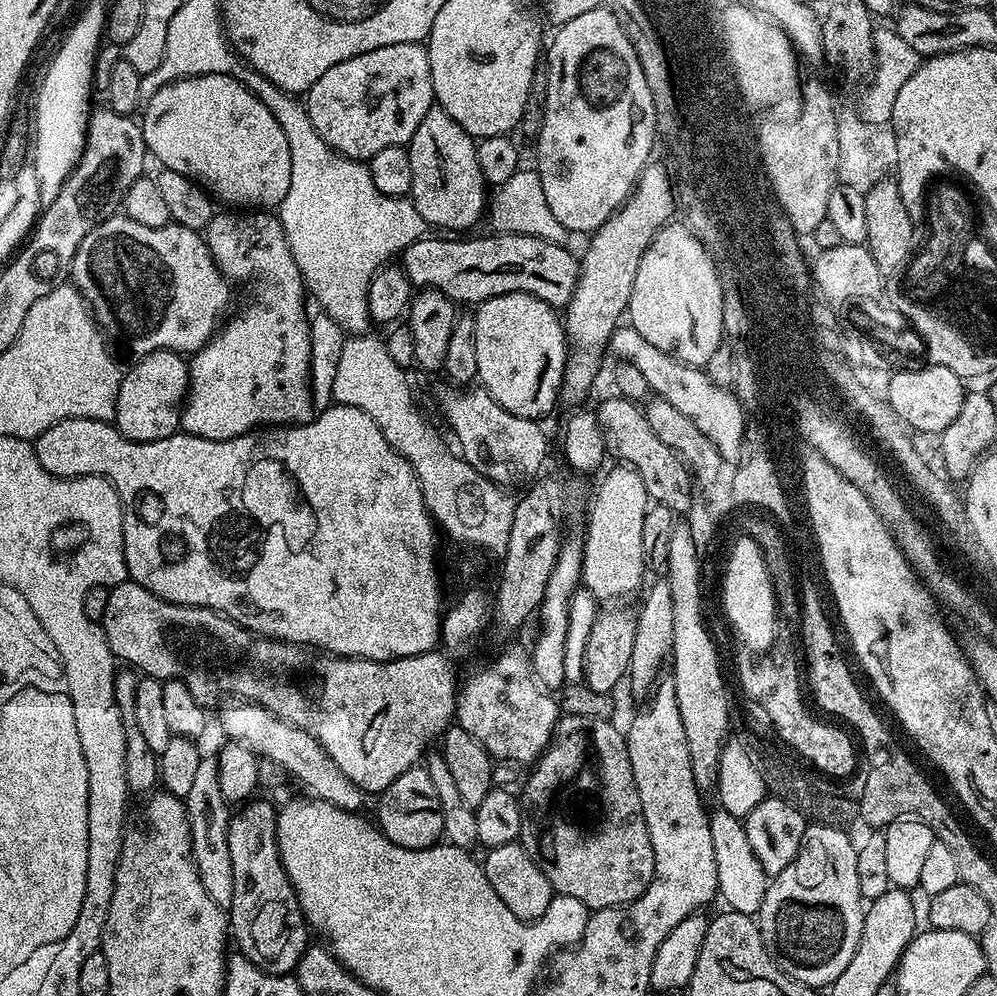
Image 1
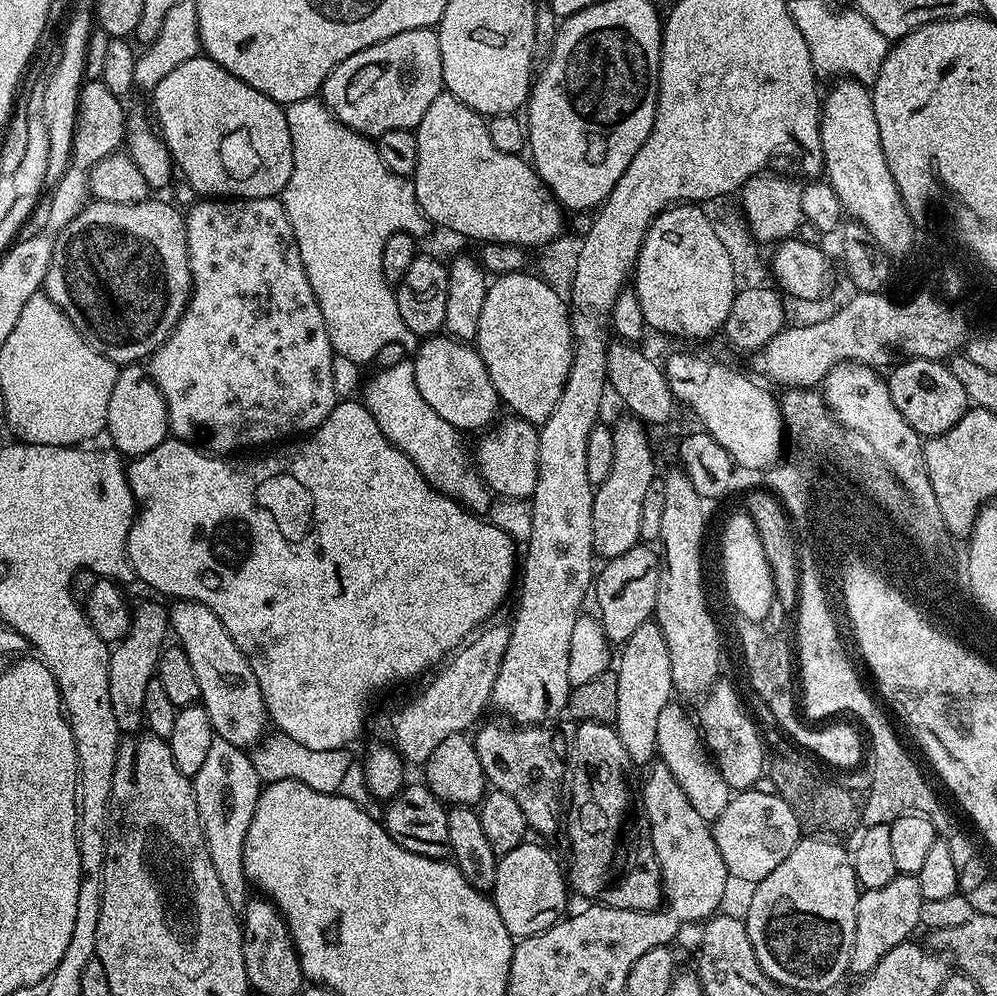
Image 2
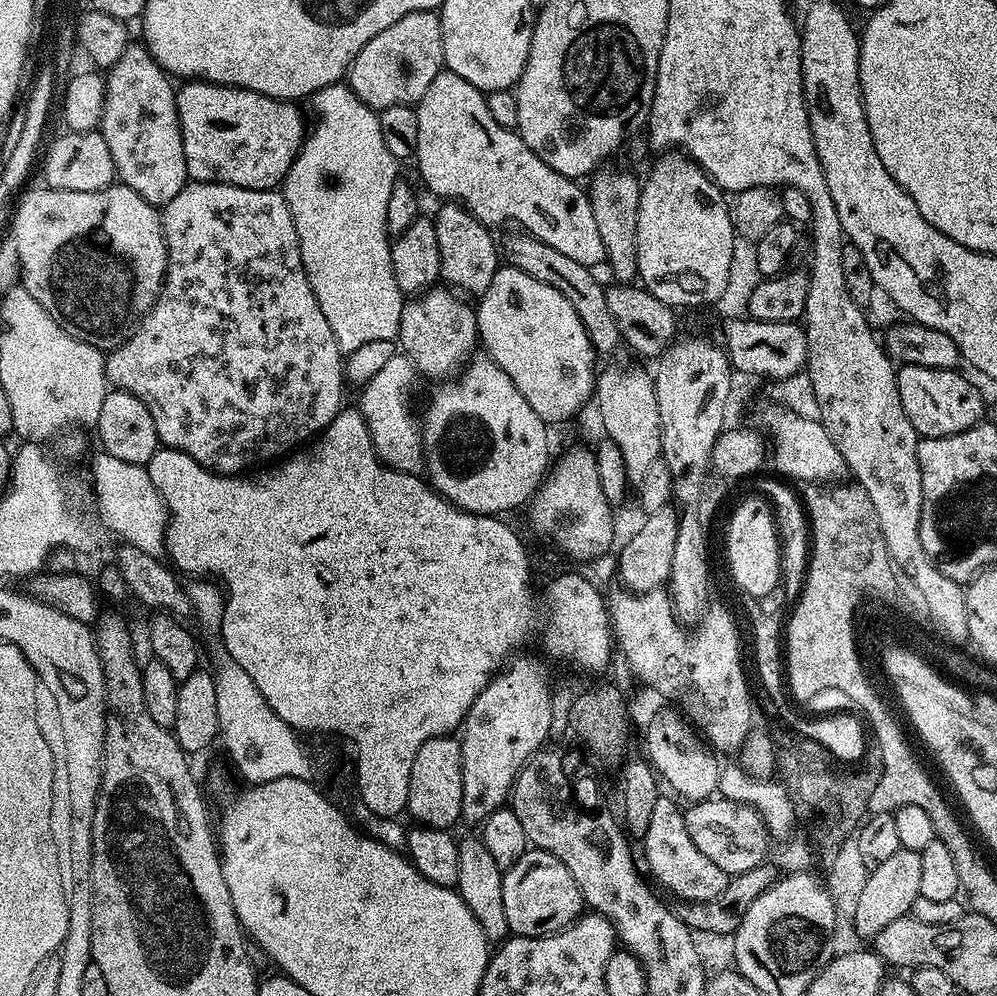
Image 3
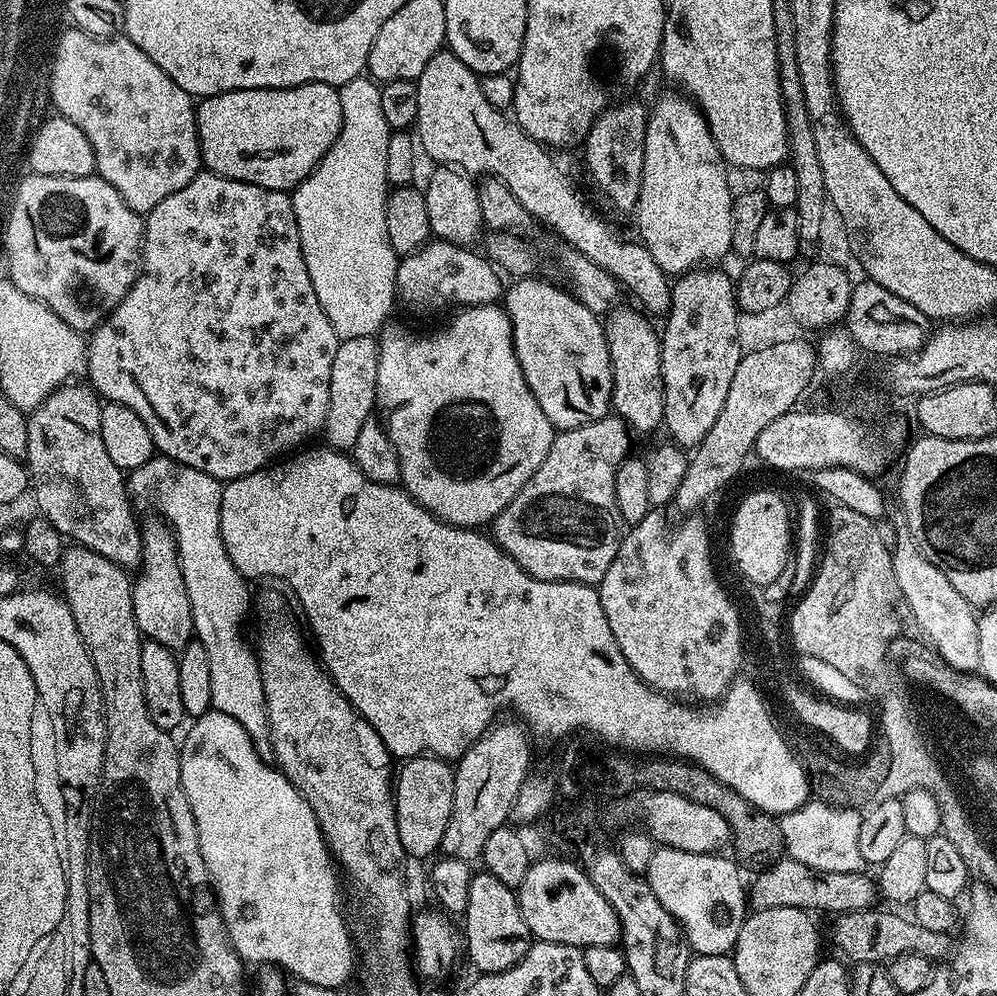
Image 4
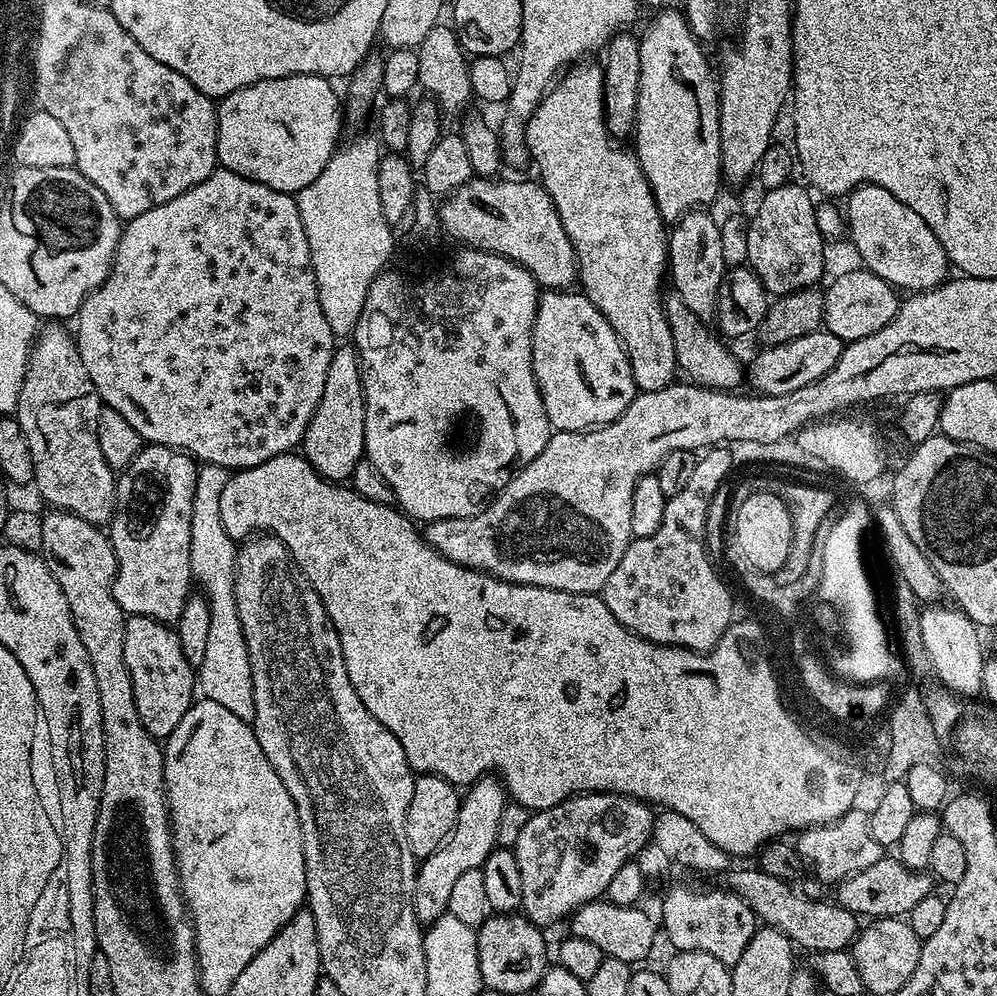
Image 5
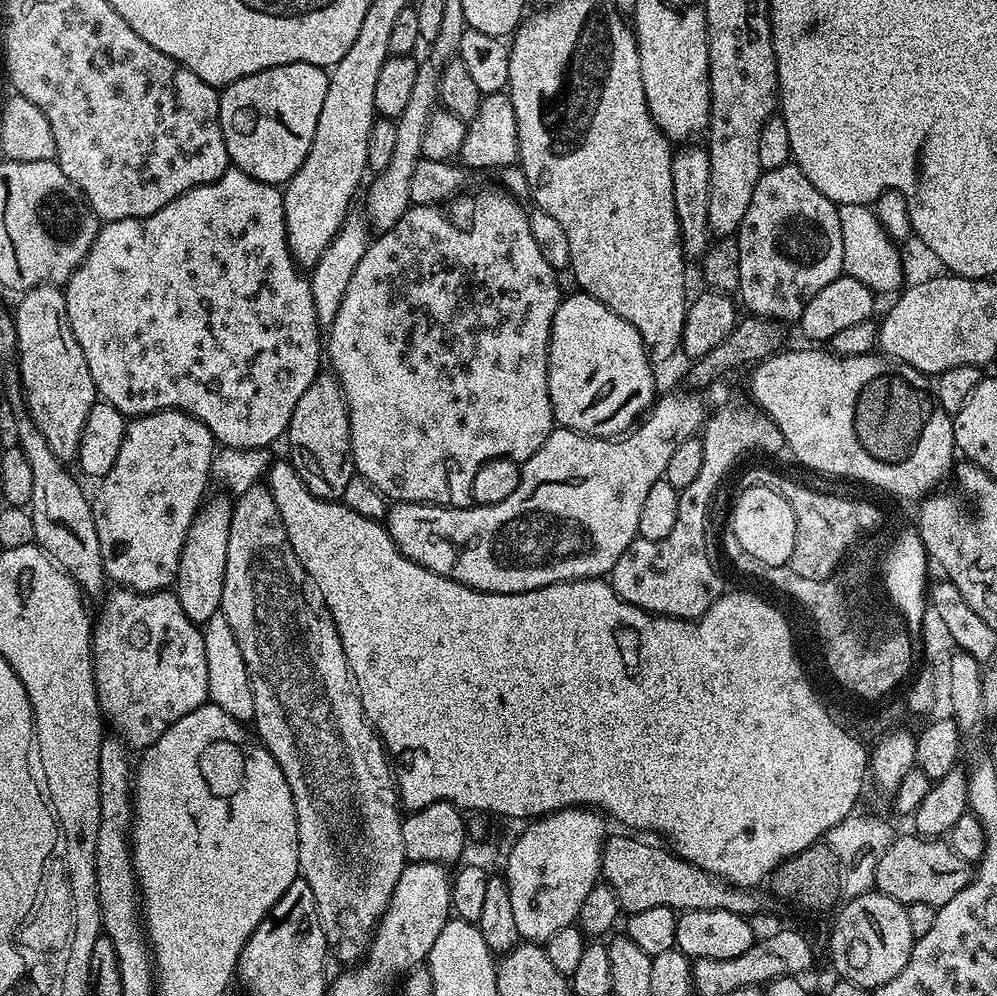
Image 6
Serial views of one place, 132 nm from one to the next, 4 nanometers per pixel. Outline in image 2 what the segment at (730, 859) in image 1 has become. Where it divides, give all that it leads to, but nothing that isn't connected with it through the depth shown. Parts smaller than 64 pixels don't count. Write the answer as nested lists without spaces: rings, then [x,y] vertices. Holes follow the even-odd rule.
[[[677,702],[668,703],[659,713],[656,751],[670,774],[674,774],[682,794],[690,798],[690,806],[694,806],[694,810],[698,810],[704,820],[711,822],[718,819],[722,810],[726,810],[730,789],[704,746],[697,721],[693,717],[691,720],[687,710]]]

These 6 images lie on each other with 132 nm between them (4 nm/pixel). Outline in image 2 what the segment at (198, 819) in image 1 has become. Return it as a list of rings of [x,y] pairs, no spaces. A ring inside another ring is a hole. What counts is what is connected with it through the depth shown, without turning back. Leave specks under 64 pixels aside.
[[[217,736],[213,737],[205,763],[192,781],[204,840],[210,850],[211,862],[217,871],[223,893],[232,909],[243,911],[250,899],[250,885],[244,868],[244,842],[246,830],[257,808],[262,781],[257,776],[251,755],[245,749]]]

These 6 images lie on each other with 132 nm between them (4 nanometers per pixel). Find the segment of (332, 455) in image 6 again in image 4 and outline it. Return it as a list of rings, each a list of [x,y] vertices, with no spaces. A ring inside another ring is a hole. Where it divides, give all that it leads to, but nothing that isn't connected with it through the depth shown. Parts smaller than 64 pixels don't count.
[[[376,336],[346,338],[334,354],[334,366],[330,370],[330,406],[322,429],[327,447],[350,450],[362,426],[373,415],[376,408],[376,387],[378,386],[378,350],[380,342]]]

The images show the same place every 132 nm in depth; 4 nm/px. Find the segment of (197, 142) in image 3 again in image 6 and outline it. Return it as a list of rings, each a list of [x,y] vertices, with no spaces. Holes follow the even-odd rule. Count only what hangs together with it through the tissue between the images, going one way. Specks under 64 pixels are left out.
[[[294,62],[267,68],[249,76],[243,76],[220,92],[220,125],[226,142],[228,159],[250,178],[277,186],[287,185],[294,173],[302,166],[314,142],[318,112],[328,90],[329,73],[321,65]]]

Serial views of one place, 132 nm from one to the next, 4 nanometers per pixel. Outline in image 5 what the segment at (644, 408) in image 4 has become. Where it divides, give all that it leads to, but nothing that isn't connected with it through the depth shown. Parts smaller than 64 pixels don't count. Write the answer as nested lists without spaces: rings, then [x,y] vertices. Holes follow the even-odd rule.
[[[577,62],[571,65],[559,77],[555,87],[544,95],[542,102],[536,107],[534,114],[524,126],[524,147],[531,163],[532,160],[536,163],[536,168],[540,171],[540,176],[538,176],[539,183],[543,185],[545,191],[548,192],[553,200],[553,204],[557,208],[558,217],[561,218],[561,224],[565,227],[566,235],[570,238],[570,242],[573,243],[578,269],[578,284],[582,289],[583,295],[587,296],[589,302],[606,318],[606,322],[610,322],[614,334],[622,342],[632,367],[637,389],[642,392],[653,392],[654,390],[662,390],[668,384],[673,383],[678,376],[678,365],[674,354],[674,337],[670,335],[670,322],[666,322],[662,299],[662,289],[665,287],[663,284],[666,284],[666,269],[668,267],[668,232],[666,231],[666,222],[660,217],[660,211],[654,202],[654,194],[652,193],[650,182],[646,178],[639,160],[636,159],[635,151],[628,149],[627,152],[626,149],[619,148],[618,145],[620,144],[617,143],[612,133],[608,130],[604,114],[604,69],[599,63],[598,65],[588,63],[592,62]]]

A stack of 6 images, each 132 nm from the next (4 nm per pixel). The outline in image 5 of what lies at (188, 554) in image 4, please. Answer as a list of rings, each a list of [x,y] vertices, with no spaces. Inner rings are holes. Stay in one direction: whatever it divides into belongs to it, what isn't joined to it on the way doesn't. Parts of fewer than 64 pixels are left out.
[[[205,464],[196,477],[190,566],[195,583],[204,587],[202,592],[210,606],[210,635],[206,638],[206,658],[198,669],[198,688],[203,699],[218,702],[218,706],[230,710],[230,714],[238,714],[238,718],[250,722],[254,718],[250,658],[242,634],[242,622],[238,618],[238,602],[234,598],[238,544],[226,534],[226,526],[222,526],[222,489],[226,487],[229,475],[229,469]]]

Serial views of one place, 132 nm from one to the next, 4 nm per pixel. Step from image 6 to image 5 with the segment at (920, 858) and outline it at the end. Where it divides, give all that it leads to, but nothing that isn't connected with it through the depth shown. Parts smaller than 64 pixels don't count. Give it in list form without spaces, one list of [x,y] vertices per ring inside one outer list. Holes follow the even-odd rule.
[[[884,854],[864,870],[844,878],[835,885],[835,903],[850,910],[858,918],[879,918],[882,916],[907,917],[920,899],[933,895],[934,880],[927,871],[908,868],[895,855]]]

